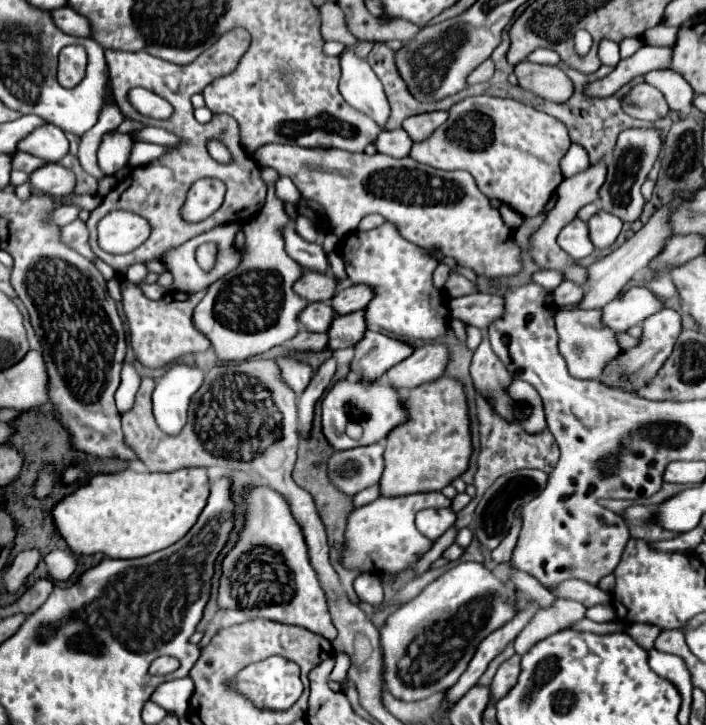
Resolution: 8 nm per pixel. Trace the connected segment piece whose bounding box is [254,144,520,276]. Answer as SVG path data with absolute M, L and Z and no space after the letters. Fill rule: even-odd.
M266 144L254 152L258 166L270 166L280 176L288 176L300 194L308 200L318 202L330 220L330 230L342 238L356 230L362 216L382 214L388 222L396 224L402 236L418 246L438 248L442 256L456 258L456 264L472 268L484 276L512 276L520 270L520 254L514 242L514 234L502 224L500 212L494 210L488 198L478 190L474 178L468 172L444 172L432 166L420 164L412 158L390 158L386 154L368 156L364 152L352 154L346 150L332 148L300 148L286 144Z

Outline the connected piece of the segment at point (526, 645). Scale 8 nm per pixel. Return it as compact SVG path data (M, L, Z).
M556 600L552 606L540 608L514 640L515 653L523 656L538 640L568 628L582 618L586 618L586 606L574 600Z

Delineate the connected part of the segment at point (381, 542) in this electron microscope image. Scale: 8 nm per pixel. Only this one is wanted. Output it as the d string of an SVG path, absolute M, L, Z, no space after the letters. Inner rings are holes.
M424 492L424 494L410 494L400 498L378 498L362 508L356 508L350 514L346 532L344 532L344 550L340 552L340 564L348 570L358 572L374 572L374 568L386 568L386 572L394 574L396 560L414 560L430 550L432 542L422 536L414 526L414 516L418 510L424 508L446 508L450 500L440 492Z

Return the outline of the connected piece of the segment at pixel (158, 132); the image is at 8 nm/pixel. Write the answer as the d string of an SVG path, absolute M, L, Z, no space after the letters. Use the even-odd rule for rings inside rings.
M142 128L134 134L130 134L134 140L142 140L142 142L154 142L154 144L178 144L178 138L162 128Z

